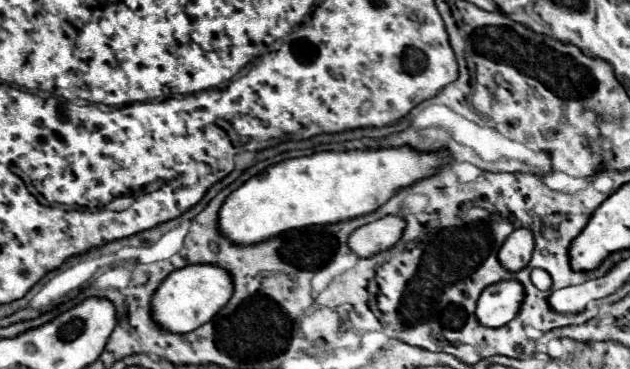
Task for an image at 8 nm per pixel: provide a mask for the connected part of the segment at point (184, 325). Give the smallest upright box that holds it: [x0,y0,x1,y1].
[152,263,234,333]

